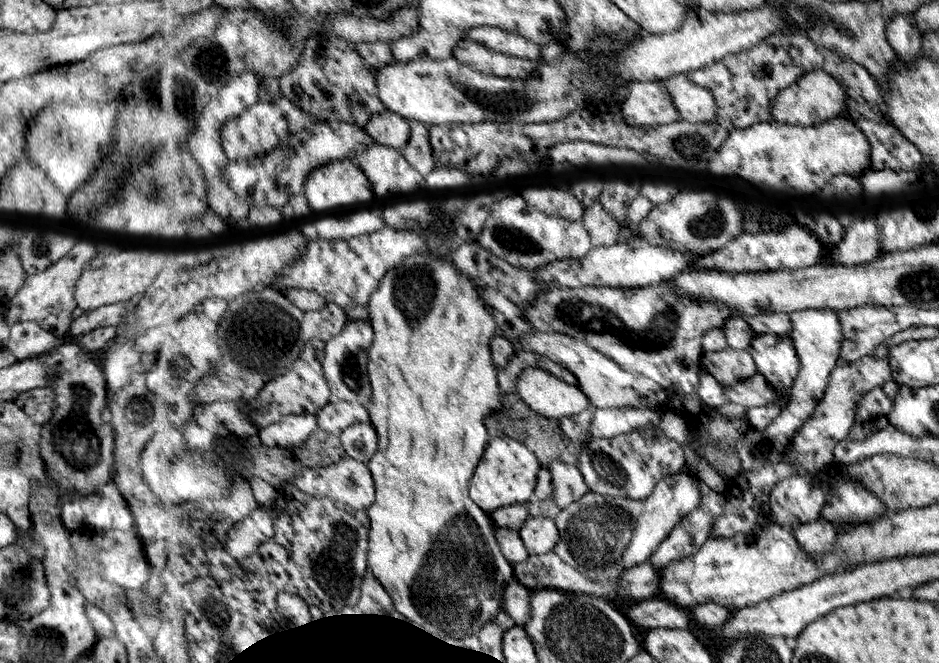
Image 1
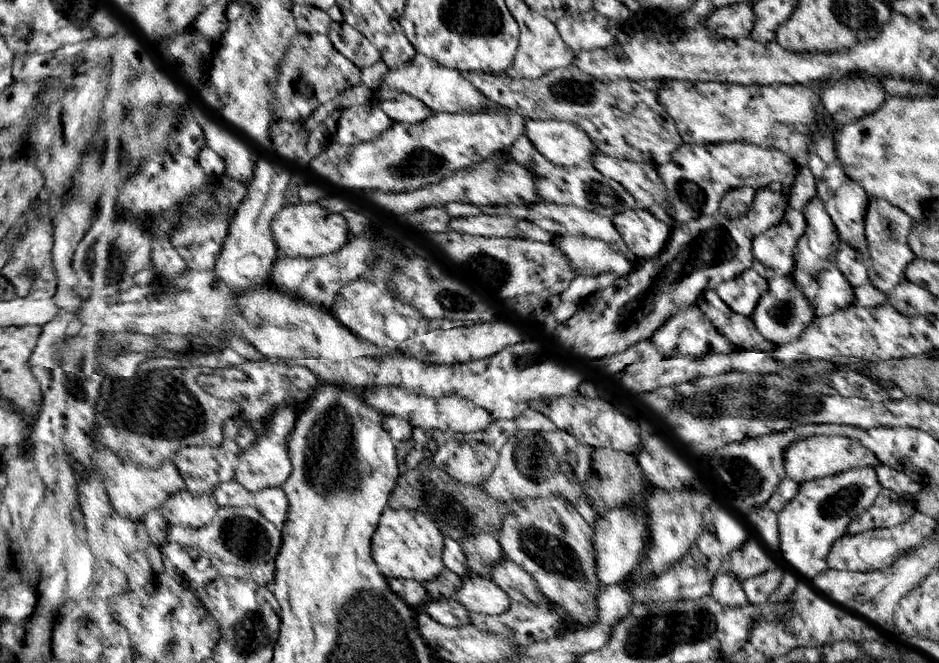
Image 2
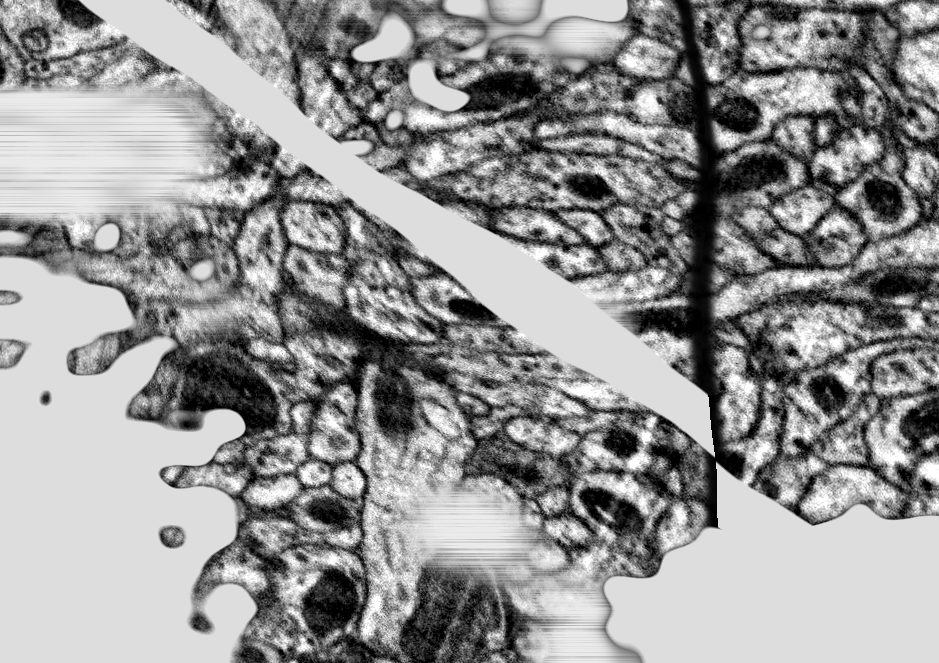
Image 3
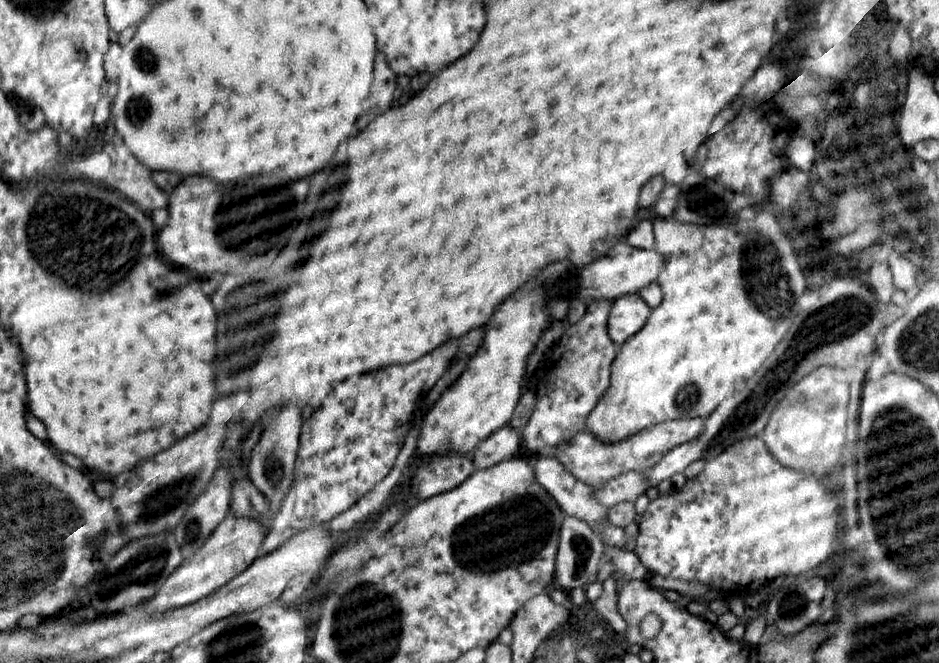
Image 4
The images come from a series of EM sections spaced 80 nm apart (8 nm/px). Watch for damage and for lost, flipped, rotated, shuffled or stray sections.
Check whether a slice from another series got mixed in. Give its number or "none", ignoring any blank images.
4

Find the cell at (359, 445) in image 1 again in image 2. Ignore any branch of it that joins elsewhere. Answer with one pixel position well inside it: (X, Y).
(271, 502)

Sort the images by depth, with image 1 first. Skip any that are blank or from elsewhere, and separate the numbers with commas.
1, 3, 2

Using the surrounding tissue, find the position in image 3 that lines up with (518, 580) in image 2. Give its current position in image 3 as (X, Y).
(585, 539)

